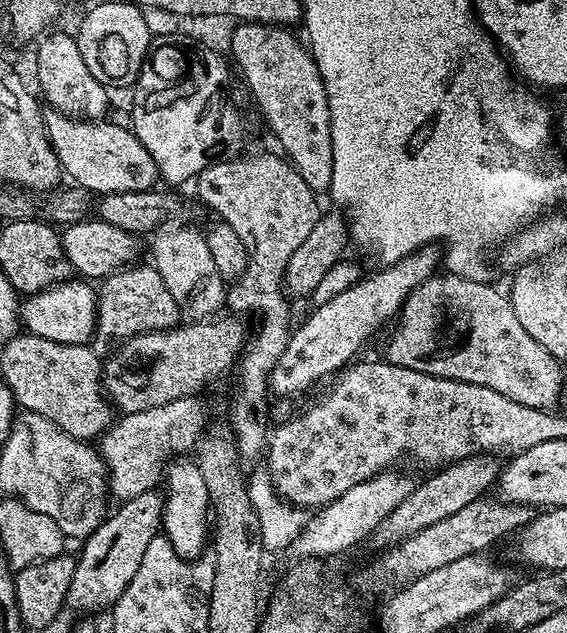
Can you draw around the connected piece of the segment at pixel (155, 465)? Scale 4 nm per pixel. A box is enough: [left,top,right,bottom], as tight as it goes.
[98,396,205,499]

